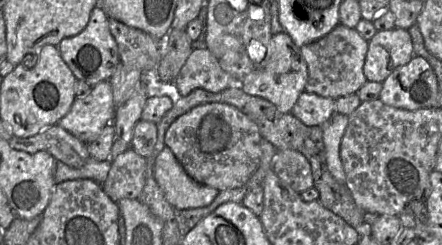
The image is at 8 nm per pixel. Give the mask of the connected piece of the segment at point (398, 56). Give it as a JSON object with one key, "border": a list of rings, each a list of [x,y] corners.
{"border":[[[407,29],[377,31],[369,41],[364,63],[368,81],[383,83],[396,69],[414,57],[412,38]]]}

